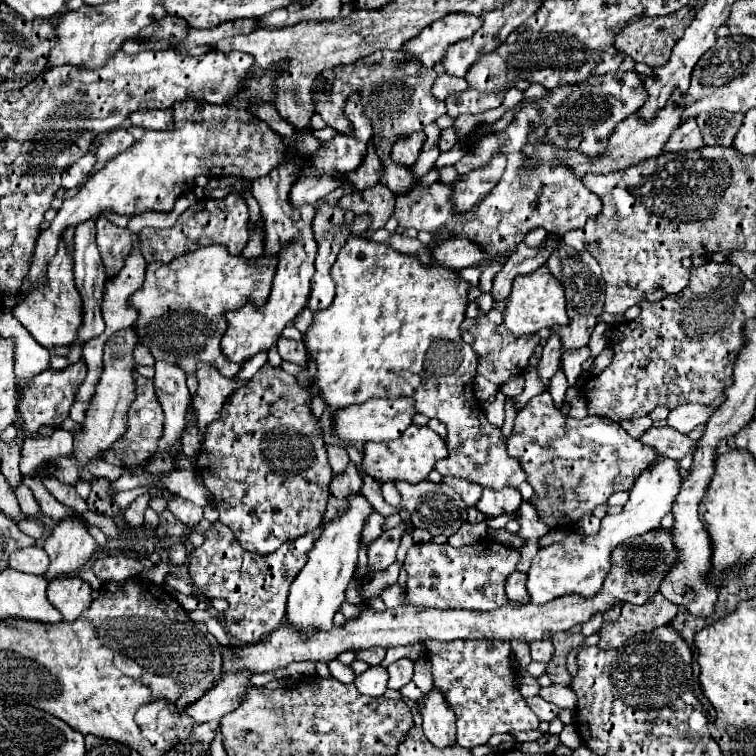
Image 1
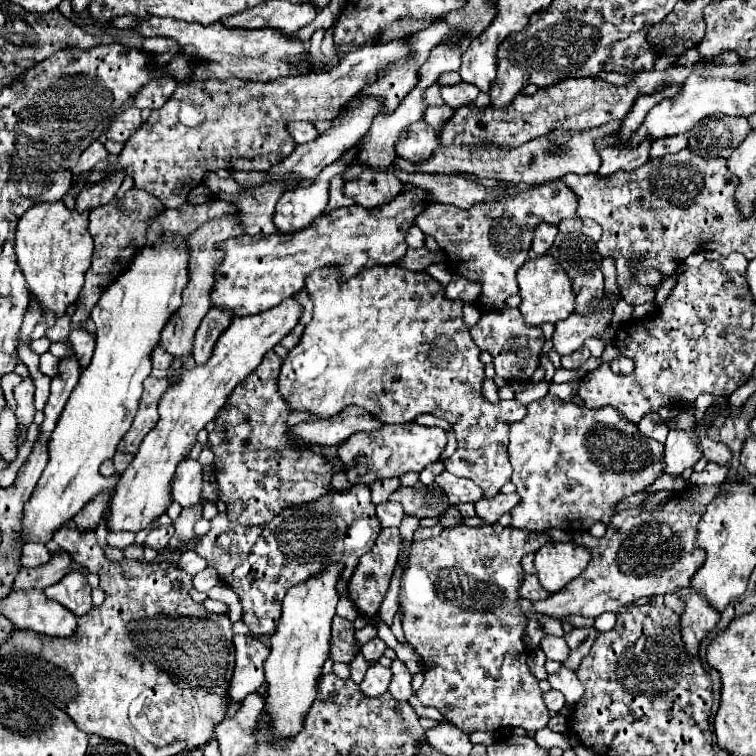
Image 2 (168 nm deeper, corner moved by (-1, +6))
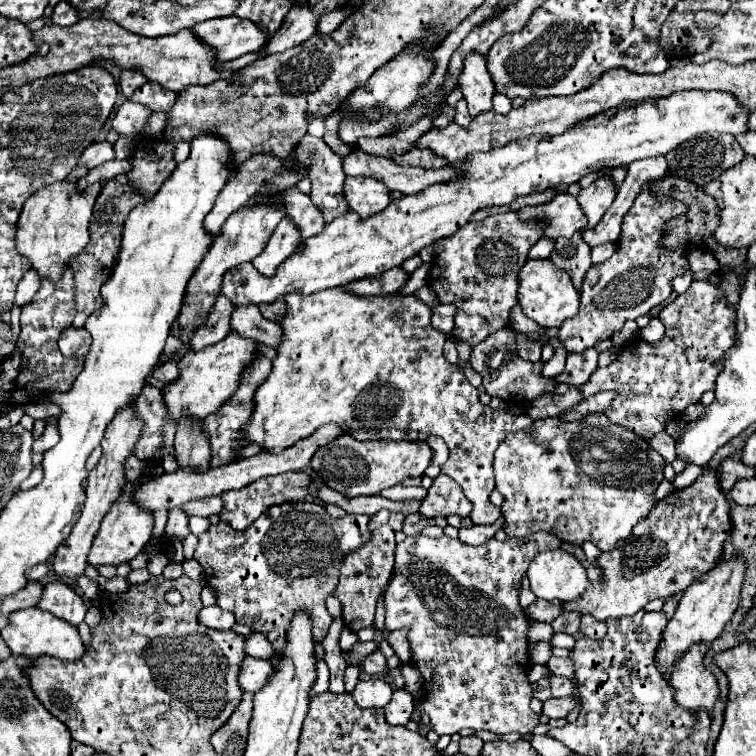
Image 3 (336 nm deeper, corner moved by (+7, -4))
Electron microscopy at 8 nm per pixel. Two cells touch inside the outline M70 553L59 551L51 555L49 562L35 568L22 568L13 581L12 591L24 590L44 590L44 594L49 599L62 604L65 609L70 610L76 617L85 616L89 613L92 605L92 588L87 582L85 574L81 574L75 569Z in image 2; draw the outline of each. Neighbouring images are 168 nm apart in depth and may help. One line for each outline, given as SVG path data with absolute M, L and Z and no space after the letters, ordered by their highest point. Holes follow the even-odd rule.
M54 553L47 564L35 568L21 567L13 581L12 591L45 590L48 586L53 586L53 583L59 582L73 566L70 553Z
M75 569L70 570L59 582L53 583L53 586L48 586L44 590L44 594L49 599L62 604L76 617L85 616L91 608L94 608L91 593L92 588L87 582L86 575Z

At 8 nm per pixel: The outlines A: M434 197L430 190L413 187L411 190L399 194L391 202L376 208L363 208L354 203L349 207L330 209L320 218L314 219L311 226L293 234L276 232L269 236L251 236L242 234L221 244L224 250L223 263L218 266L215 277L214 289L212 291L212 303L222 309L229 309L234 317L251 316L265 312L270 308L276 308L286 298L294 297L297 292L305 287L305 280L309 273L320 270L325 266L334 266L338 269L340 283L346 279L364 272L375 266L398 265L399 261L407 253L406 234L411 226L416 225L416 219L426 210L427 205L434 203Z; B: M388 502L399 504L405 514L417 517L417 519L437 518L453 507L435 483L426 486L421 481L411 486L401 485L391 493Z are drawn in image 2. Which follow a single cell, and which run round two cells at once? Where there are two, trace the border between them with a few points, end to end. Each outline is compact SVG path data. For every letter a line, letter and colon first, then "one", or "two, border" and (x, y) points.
A: one
B: one

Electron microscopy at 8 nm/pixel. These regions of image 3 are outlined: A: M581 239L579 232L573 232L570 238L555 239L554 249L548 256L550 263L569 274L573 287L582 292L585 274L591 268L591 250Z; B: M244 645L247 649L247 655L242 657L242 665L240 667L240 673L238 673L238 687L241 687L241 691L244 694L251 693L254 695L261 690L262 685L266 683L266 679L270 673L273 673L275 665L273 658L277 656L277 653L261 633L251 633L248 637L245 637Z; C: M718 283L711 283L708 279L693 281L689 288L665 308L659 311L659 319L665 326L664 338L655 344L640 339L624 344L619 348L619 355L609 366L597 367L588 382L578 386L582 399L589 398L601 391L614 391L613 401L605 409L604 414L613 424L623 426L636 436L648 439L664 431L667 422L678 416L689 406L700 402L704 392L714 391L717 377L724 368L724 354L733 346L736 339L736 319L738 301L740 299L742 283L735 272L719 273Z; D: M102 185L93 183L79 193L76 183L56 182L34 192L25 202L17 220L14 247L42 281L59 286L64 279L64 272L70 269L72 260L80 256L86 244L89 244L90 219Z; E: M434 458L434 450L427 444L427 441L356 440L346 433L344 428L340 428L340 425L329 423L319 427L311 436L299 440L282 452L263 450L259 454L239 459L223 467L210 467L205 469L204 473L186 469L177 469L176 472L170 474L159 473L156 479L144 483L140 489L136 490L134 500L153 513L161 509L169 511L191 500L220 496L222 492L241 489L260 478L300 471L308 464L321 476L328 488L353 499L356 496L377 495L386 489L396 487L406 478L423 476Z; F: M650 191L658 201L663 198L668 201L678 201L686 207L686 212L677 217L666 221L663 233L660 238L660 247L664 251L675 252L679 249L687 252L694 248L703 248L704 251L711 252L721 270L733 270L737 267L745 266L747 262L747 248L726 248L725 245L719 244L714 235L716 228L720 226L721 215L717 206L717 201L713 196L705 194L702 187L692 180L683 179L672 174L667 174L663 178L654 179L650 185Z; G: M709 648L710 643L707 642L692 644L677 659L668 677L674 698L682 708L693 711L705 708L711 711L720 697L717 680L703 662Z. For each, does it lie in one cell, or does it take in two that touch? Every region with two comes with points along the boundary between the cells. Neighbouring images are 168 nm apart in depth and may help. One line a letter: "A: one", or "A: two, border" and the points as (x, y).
A: one
B: two, border (247, 654), (253, 657), (272, 660)
C: one
D: one
E: two, border (345, 434), (341, 434), (331, 442), (319, 447), (309, 460), (310, 463)
F: one
G: one

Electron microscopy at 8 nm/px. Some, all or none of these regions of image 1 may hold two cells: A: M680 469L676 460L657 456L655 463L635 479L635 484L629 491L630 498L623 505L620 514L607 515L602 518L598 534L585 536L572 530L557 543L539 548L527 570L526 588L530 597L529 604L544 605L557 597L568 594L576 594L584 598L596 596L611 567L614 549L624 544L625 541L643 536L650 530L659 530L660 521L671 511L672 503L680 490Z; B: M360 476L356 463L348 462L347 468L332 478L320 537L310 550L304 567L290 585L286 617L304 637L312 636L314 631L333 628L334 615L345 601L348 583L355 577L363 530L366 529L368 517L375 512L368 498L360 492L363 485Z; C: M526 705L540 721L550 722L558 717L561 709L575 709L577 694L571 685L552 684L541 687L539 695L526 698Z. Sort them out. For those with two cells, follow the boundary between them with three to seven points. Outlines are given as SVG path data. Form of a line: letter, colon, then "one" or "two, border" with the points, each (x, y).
A: one
B: two, border (359, 492), (353, 492), (345, 498), (346, 507), (342, 512), (331, 519), (323, 521)
C: two, border (538, 695), (554, 703), (560, 709)

